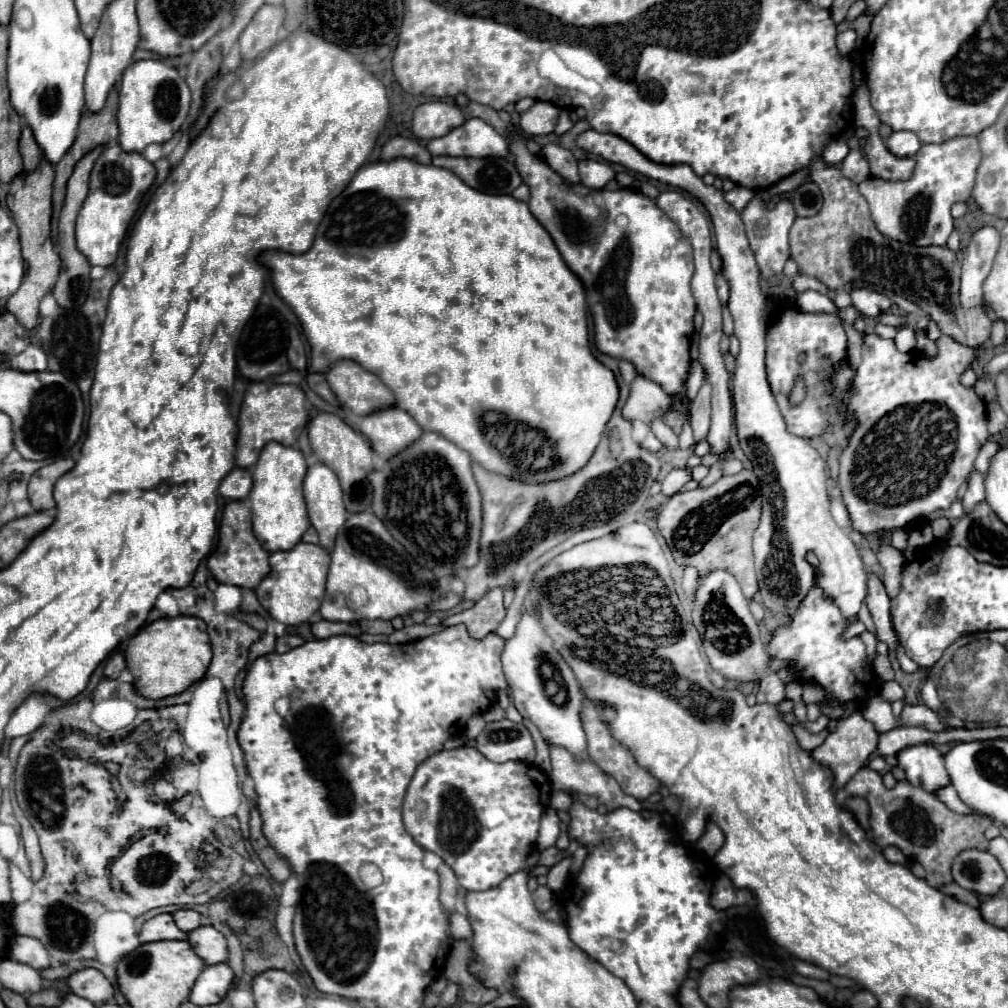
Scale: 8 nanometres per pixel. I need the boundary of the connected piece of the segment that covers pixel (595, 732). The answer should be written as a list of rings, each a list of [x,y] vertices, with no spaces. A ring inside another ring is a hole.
[[[585,699],[585,707],[581,711],[581,719],[583,719],[583,729],[587,733],[587,751],[589,751],[589,757],[601,767],[601,771],[605,771],[607,775],[611,775],[619,785],[621,785],[621,791],[625,791],[627,795],[635,797],[637,801],[645,801],[651,793],[655,793],[659,789],[659,781],[655,777],[651,777],[645,769],[641,769],[635,761],[633,761],[633,755],[623,749],[611,735],[609,735],[609,729],[607,725],[599,719],[597,715],[597,709],[593,703],[589,703]]]

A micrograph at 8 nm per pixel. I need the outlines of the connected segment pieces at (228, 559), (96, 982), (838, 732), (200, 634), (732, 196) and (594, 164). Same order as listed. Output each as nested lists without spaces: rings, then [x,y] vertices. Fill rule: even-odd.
[[[247,499],[231,501],[225,507],[221,527],[219,527],[219,543],[217,543],[217,549],[211,553],[211,561],[207,559],[207,567],[219,583],[237,585],[243,589],[255,589],[261,583],[261,579],[269,575],[269,569],[271,569],[269,553],[259,545],[259,541],[251,531],[251,509]]]
[[[81,969],[73,973],[67,983],[75,995],[91,1001],[93,1005],[103,1005],[113,999],[113,985],[97,969]]]
[[[855,711],[853,715],[839,719],[837,721],[837,729],[831,731],[825,739],[825,743],[821,747],[817,747],[811,755],[815,761],[831,767],[833,775],[835,775],[835,789],[843,787],[871,757],[871,753],[877,751],[877,741],[879,741],[879,733],[873,727],[873,723],[869,723],[859,711]]]
[[[165,617],[149,623],[137,631],[125,647],[125,663],[133,675],[133,687],[137,695],[145,699],[163,699],[185,691],[189,685],[199,681],[211,663],[211,643],[207,637],[205,623],[197,617]]]
[[[735,187],[735,189],[731,189],[731,191],[725,193],[725,199],[735,207],[737,213],[743,213],[743,209],[751,203],[753,195],[755,193],[751,189],[747,189],[747,187]]]
[[[585,159],[579,163],[579,175],[581,175],[581,183],[587,185],[589,189],[603,189],[609,181],[613,181],[617,177],[615,169],[609,163],[599,163],[595,159]]]

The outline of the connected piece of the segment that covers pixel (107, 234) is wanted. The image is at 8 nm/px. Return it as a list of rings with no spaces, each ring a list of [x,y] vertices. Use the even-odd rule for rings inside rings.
[[[111,145],[99,155],[91,171],[89,195],[79,211],[75,228],[77,249],[89,259],[91,265],[113,265],[129,223],[153,179],[155,167],[143,159],[141,153],[125,153],[119,145]]]

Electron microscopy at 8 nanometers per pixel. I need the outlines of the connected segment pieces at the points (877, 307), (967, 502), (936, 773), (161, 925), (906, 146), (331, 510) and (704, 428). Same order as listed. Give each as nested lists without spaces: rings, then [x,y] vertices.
[[[855,289],[855,291],[851,291],[851,299],[853,299],[855,309],[863,317],[871,317],[871,319],[879,317],[881,313],[889,311],[889,307],[891,307],[891,299],[887,299],[881,293],[869,291],[869,289]]]
[[[973,471],[969,475],[969,483],[967,483],[967,491],[963,497],[963,507],[965,513],[969,513],[979,501],[985,499],[985,477],[979,471]]]
[[[929,743],[901,749],[899,767],[905,769],[907,781],[915,787],[925,787],[929,793],[937,793],[951,783],[943,765],[943,755]]]
[[[167,913],[145,921],[141,927],[141,933],[139,933],[141,943],[163,941],[163,939],[185,939],[185,937],[187,937],[187,933],[177,929],[177,925],[173,923],[173,917]]]
[[[895,131],[887,139],[887,147],[897,157],[913,157],[919,151],[921,143],[913,131]]]
[[[323,463],[309,467],[303,481],[303,493],[311,525],[319,533],[319,545],[331,553],[335,535],[347,519],[337,475]]]
[[[705,381],[703,387],[699,389],[695,401],[693,401],[693,407],[691,407],[691,427],[693,427],[695,443],[707,439],[707,433],[709,433],[709,413],[711,413],[711,407],[709,407],[709,385]]]

